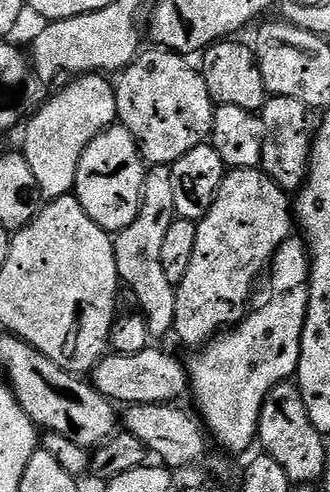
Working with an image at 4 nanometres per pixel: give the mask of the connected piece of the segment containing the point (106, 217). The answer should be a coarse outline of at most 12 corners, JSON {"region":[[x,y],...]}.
{"region":[[123,125],[78,161],[76,200],[103,231],[138,217],[146,164]]}

